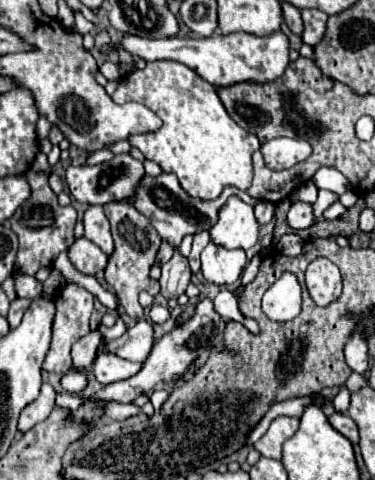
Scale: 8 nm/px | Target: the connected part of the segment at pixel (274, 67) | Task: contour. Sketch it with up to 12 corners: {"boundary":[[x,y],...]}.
{"boundary":[[283,31],[123,35],[101,53],[179,61],[211,85],[265,83],[289,65]]}

